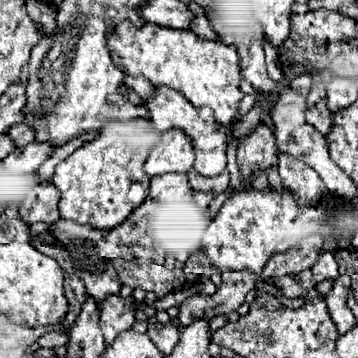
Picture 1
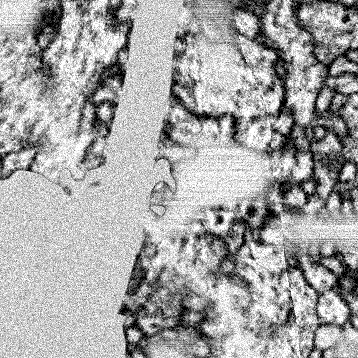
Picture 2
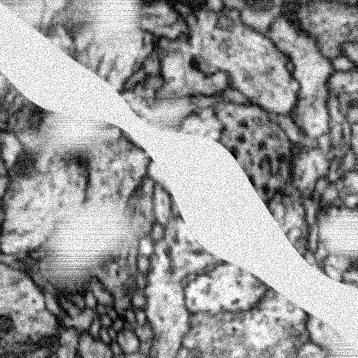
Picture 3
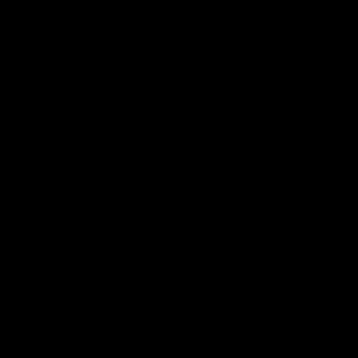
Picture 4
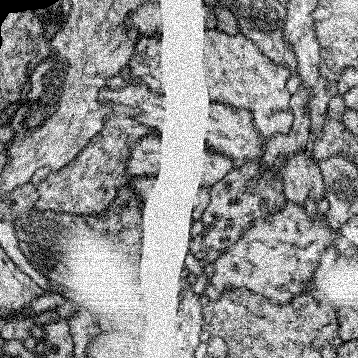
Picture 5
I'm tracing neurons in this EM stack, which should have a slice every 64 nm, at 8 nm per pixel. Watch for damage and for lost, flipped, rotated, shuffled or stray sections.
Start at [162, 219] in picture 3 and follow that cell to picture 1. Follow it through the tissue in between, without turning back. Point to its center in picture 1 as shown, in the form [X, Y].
[173, 189]

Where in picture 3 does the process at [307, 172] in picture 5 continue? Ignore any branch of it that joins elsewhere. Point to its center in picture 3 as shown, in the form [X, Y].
[306, 169]

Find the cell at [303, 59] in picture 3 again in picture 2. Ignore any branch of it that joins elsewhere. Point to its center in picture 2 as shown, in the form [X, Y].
[306, 78]

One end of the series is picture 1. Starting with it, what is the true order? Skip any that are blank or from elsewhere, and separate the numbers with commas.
1, 5, 2, 3

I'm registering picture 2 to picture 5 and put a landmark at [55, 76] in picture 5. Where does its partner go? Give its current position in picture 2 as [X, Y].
[49, 81]

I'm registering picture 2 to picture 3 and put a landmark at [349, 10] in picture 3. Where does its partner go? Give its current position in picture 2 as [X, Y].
[340, 13]

